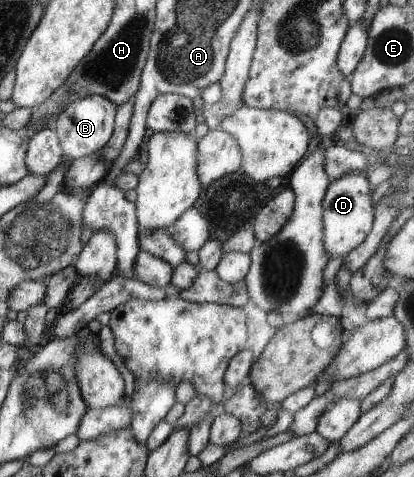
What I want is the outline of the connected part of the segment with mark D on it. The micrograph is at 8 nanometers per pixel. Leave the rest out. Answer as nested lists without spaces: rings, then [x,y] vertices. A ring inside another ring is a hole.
[[[349,171],[329,181],[321,205],[323,214],[322,245],[328,257],[345,256],[366,237],[373,222],[372,199],[367,175],[363,171]]]

